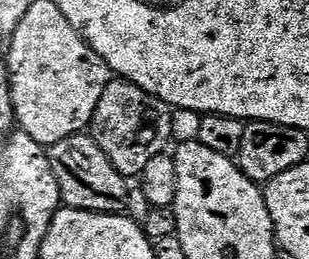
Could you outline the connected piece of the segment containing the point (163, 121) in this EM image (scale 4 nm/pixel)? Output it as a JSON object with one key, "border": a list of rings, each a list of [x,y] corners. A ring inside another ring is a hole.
{"border":[[[114,78],[100,98],[96,114],[92,114],[88,134],[94,139],[96,146],[104,150],[108,162],[116,166],[121,176],[138,178],[141,177],[144,166],[152,162],[152,158],[163,155],[171,147],[174,140],[172,109],[169,104],[148,94],[140,86]]]}

